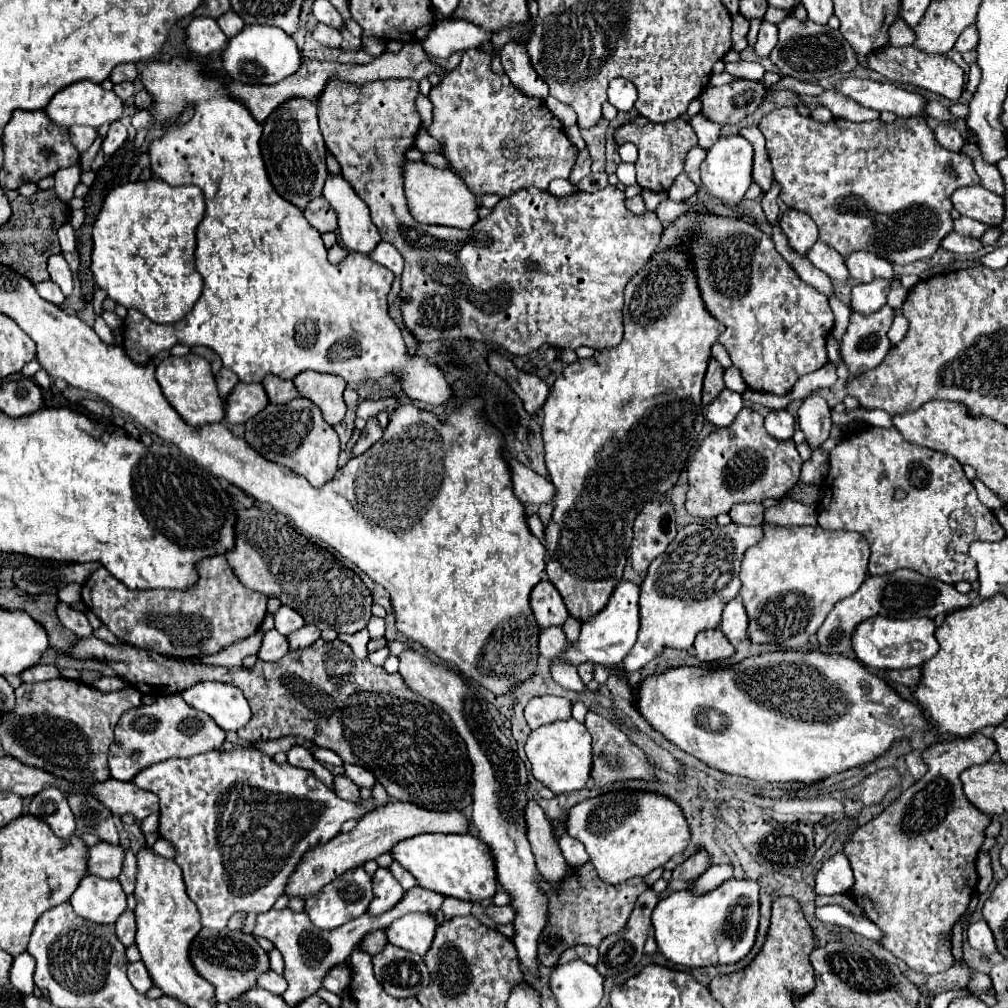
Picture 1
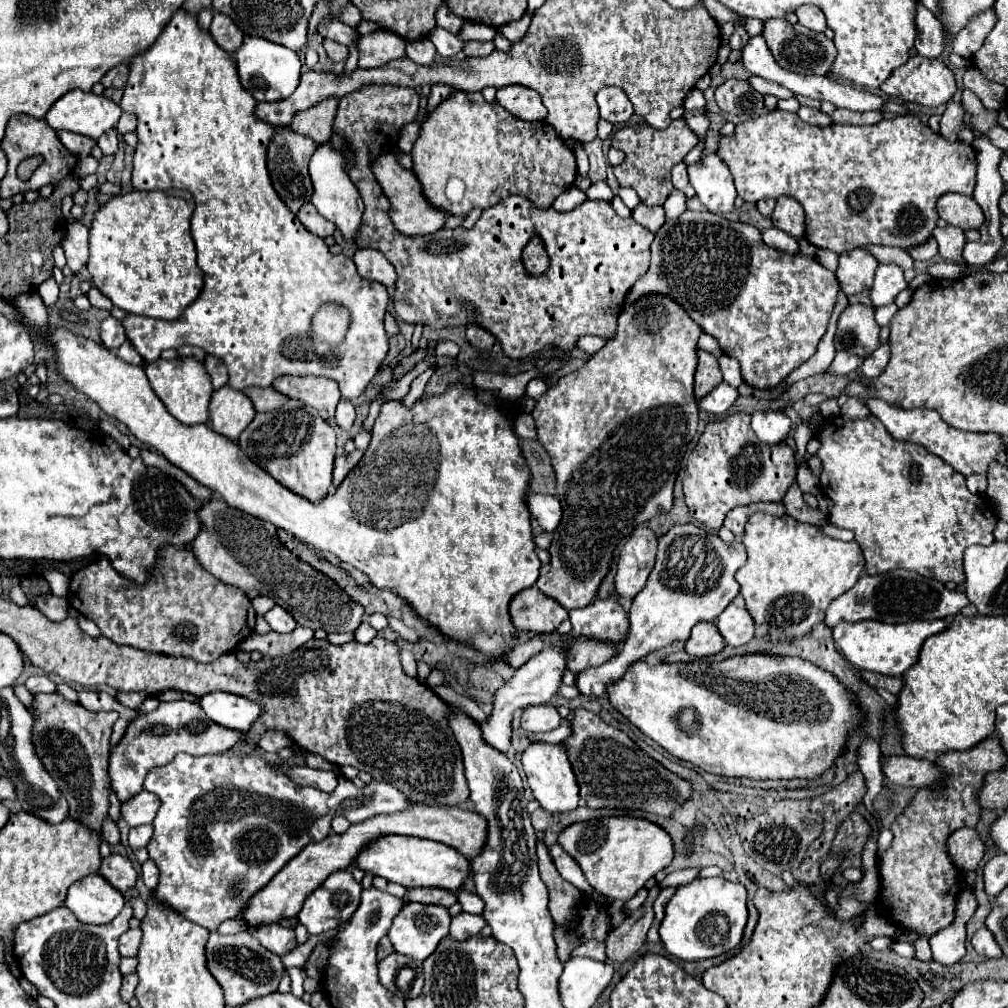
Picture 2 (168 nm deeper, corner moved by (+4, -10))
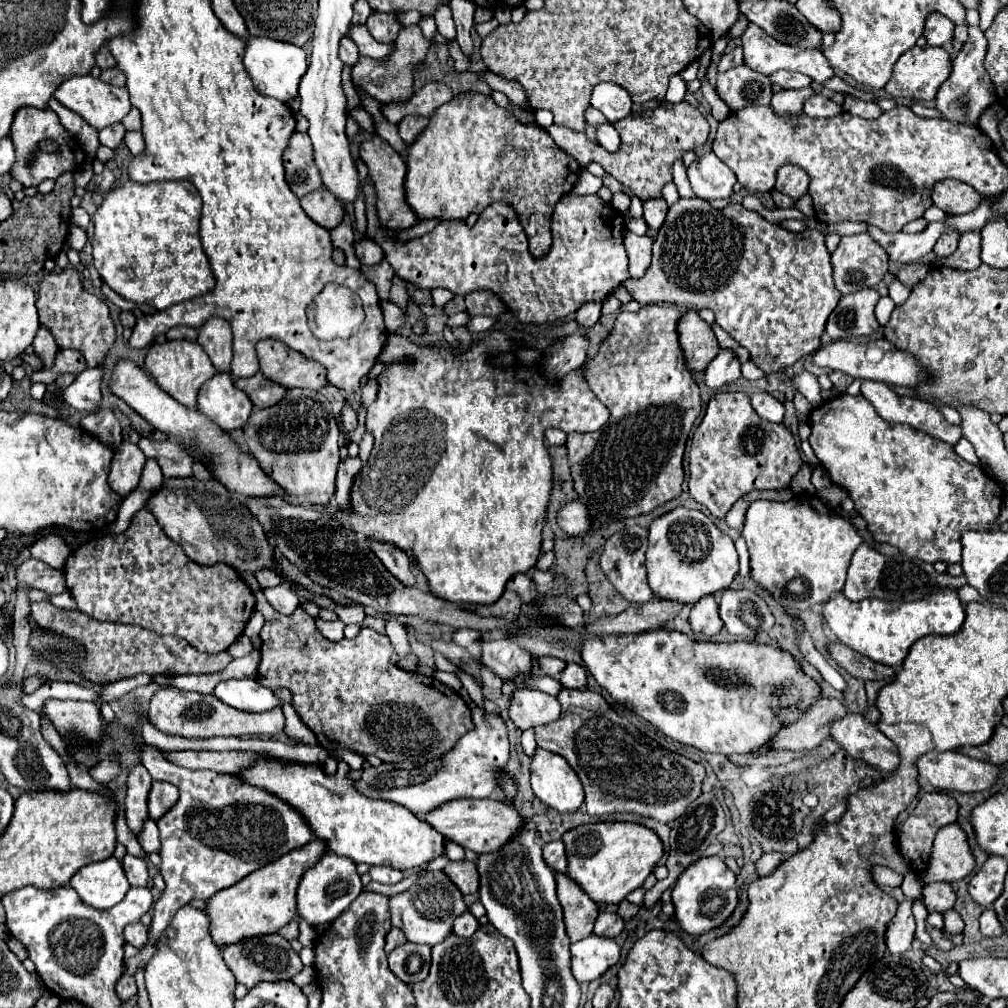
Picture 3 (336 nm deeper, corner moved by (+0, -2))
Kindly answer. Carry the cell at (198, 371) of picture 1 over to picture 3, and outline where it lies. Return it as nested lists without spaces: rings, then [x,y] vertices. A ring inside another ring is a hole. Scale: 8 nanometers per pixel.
[[[187,339],[153,343],[145,357],[145,369],[151,373],[151,377],[157,381],[157,385],[165,393],[169,393],[173,399],[177,399],[181,405],[185,405],[189,409],[195,409],[195,405],[197,405],[199,387],[217,373],[211,359],[205,355],[203,347],[199,343],[193,343]]]

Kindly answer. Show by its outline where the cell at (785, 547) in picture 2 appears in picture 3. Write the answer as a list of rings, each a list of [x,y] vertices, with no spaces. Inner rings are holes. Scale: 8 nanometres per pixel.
[[[817,493],[795,495],[789,501],[765,501],[765,499],[753,501],[747,509],[743,539],[747,541],[751,553],[753,581],[763,589],[767,589],[787,613],[805,611],[837,595],[845,585],[851,555],[863,543],[855,527],[843,517],[839,517],[829,505],[825,505],[825,501]]]

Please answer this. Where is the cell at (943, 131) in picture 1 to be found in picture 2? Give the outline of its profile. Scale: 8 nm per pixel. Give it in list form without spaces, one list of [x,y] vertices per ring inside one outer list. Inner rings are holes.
[[[949,101],[947,103],[947,111],[941,117],[941,125],[939,125],[939,135],[947,141],[957,141],[957,131],[965,127],[963,121],[963,107],[961,103]]]

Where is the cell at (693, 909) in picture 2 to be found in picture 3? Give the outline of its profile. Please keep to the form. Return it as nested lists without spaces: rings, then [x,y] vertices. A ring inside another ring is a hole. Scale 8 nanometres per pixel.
[[[701,857],[679,875],[673,887],[673,905],[675,917],[679,919],[681,929],[691,935],[701,935],[717,925],[721,925],[737,907],[737,885],[735,873],[727,869],[721,857]]]

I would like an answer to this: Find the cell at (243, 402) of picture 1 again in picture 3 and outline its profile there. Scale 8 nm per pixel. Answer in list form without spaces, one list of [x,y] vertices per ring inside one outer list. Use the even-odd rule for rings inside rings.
[[[215,373],[199,389],[197,411],[229,433],[247,423],[253,405],[249,403],[249,397],[233,385],[229,373]]]

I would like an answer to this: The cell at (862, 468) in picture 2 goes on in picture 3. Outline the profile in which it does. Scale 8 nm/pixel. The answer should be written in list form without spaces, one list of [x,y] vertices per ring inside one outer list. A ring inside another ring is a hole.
[[[841,393],[833,399],[827,399],[823,405],[811,411],[809,425],[809,443],[813,453],[831,475],[833,483],[849,491],[849,497],[855,503],[855,511],[867,521],[867,529],[871,531],[873,539],[877,543],[899,547],[899,551],[903,551],[907,557],[923,559],[927,563],[959,563],[961,533],[967,529],[987,531],[1001,511],[1003,487],[987,477],[981,465],[959,459],[951,445],[927,433],[919,433],[909,425],[895,425],[881,419],[875,407],[867,403],[863,395],[853,397],[849,393]]]

